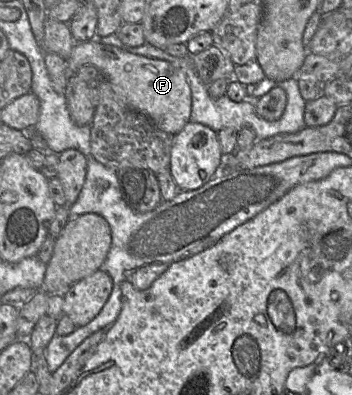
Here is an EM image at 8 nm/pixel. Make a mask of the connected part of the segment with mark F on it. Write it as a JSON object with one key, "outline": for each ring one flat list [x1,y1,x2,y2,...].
{"outline":[[98,39,80,42,75,45,67,60,69,75,86,65,95,66,109,81,117,96,130,108,145,114,160,130,176,135,190,122,192,93,186,74,171,62,137,55,116,46,101,43]]}

